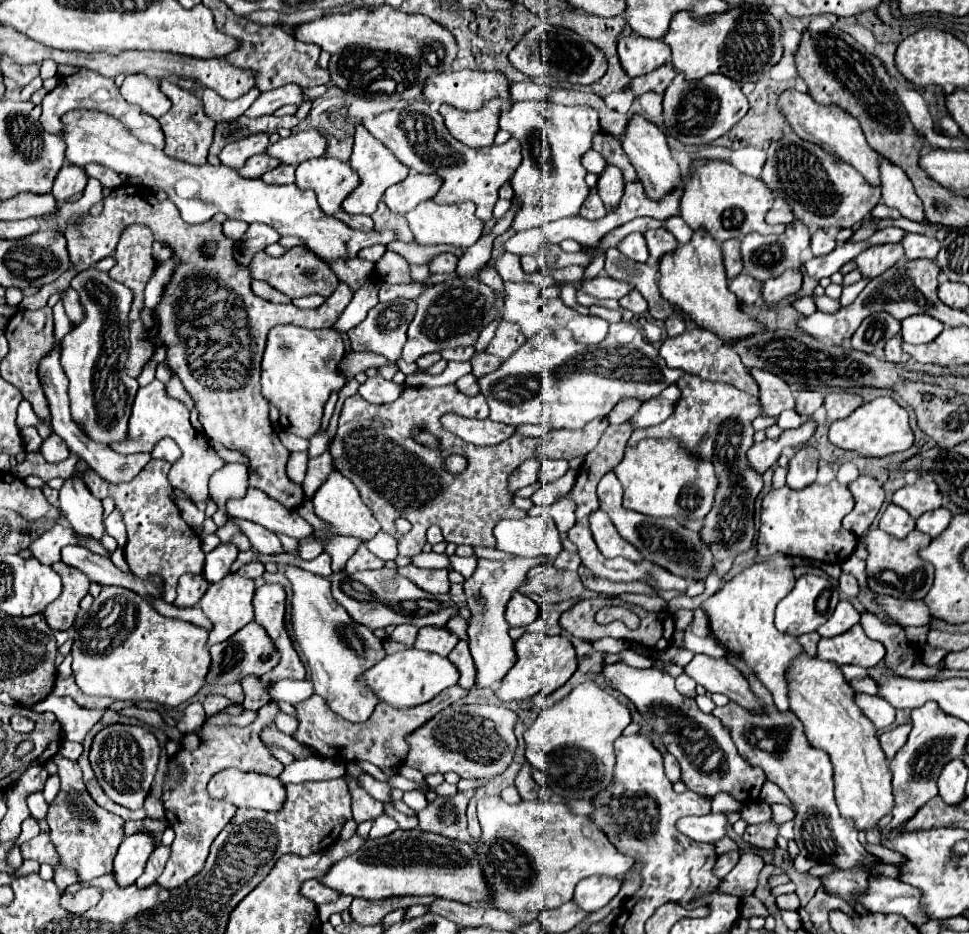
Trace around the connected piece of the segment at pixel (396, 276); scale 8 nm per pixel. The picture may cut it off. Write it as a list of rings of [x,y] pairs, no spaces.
[[[385,252],[375,262],[375,272],[389,284],[409,284],[411,282],[411,266],[397,252]]]

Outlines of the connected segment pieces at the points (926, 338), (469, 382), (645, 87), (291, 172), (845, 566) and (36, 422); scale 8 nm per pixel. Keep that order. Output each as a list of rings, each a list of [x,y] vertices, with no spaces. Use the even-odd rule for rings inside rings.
[[[915,314],[913,318],[905,318],[903,322],[903,340],[909,344],[927,344],[931,340],[935,340],[941,330],[945,328],[941,322],[937,322],[935,318],[929,318],[927,314]]]
[[[467,374],[467,376],[459,378],[455,384],[457,384],[457,388],[459,388],[463,394],[467,394],[467,396],[477,396],[477,394],[479,394],[477,378],[475,378],[473,374]]]
[[[669,64],[659,66],[657,70],[641,76],[641,78],[633,78],[631,90],[635,96],[641,96],[643,92],[649,92],[649,90],[663,94],[667,90],[667,86],[671,84],[671,80],[675,78],[675,74],[677,74],[677,70],[673,70],[673,66],[669,66]]]
[[[281,164],[275,170],[263,174],[261,180],[265,180],[267,184],[291,184],[293,182],[293,176],[295,176],[295,166]]]
[[[851,556],[851,558],[847,558],[841,564],[841,570],[847,572],[847,574],[853,574],[857,578],[859,586],[865,588],[865,590],[869,590],[869,586],[867,586],[867,574],[865,574],[865,562],[863,560],[859,560],[857,556]]]
[[[25,400],[19,404],[19,412],[17,412],[17,426],[19,426],[19,428],[35,426],[35,428],[41,432],[41,436],[43,436],[43,438],[47,438],[49,434],[53,434],[53,430],[51,430],[49,426],[45,426],[45,424],[35,416],[33,408],[31,408],[31,406],[29,406],[29,402],[25,402]]]

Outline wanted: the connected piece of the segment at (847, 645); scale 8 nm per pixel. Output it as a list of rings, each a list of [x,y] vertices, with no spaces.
[[[857,624],[845,634],[821,638],[817,646],[817,656],[821,660],[831,660],[839,666],[857,664],[863,668],[873,668],[885,656],[885,648],[881,646],[881,642],[871,640]]]

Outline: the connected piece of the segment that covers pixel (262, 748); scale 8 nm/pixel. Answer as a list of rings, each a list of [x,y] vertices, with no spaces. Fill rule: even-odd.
[[[269,702],[265,708],[261,708],[257,712],[255,722],[251,722],[245,728],[201,726],[195,732],[185,736],[183,748],[175,754],[175,758],[169,764],[169,772],[167,772],[167,780],[165,780],[163,796],[161,796],[169,826],[175,830],[175,840],[171,844],[173,846],[171,858],[167,860],[163,874],[157,878],[157,884],[161,888],[173,890],[177,886],[183,886],[187,880],[191,880],[193,876],[197,876],[201,872],[201,866],[205,866],[205,858],[209,856],[209,848],[211,848],[215,836],[223,830],[223,826],[233,818],[233,814],[237,810],[235,806],[231,806],[227,802],[209,798],[205,788],[213,774],[227,768],[262,773],[271,777],[278,777],[281,774],[283,764],[277,758],[273,758],[271,750],[261,740],[261,730],[265,726],[273,724],[277,712],[281,712],[277,702]],[[175,764],[183,764],[183,768],[185,768],[185,780],[181,784],[175,784]]]

